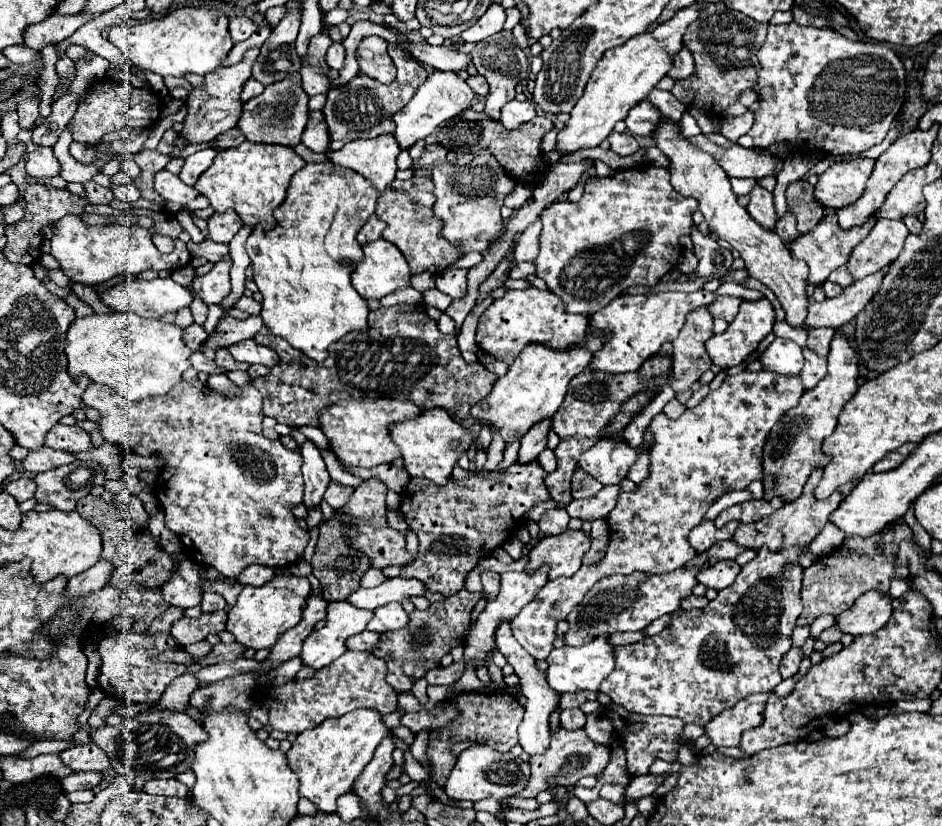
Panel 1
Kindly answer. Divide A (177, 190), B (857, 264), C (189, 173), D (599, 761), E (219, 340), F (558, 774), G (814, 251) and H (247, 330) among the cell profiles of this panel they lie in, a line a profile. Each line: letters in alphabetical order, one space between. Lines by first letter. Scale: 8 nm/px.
A
B
C
D F
E H
G

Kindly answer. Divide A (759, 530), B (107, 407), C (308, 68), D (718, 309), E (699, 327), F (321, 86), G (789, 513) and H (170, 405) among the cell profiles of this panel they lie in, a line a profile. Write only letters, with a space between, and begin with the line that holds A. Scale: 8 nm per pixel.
A G
B H
C F
D
E

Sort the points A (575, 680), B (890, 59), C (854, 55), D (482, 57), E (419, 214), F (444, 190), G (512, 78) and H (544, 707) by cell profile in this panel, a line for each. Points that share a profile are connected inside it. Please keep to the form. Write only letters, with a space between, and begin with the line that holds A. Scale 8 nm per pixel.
A
B C
D G
E
F
H

